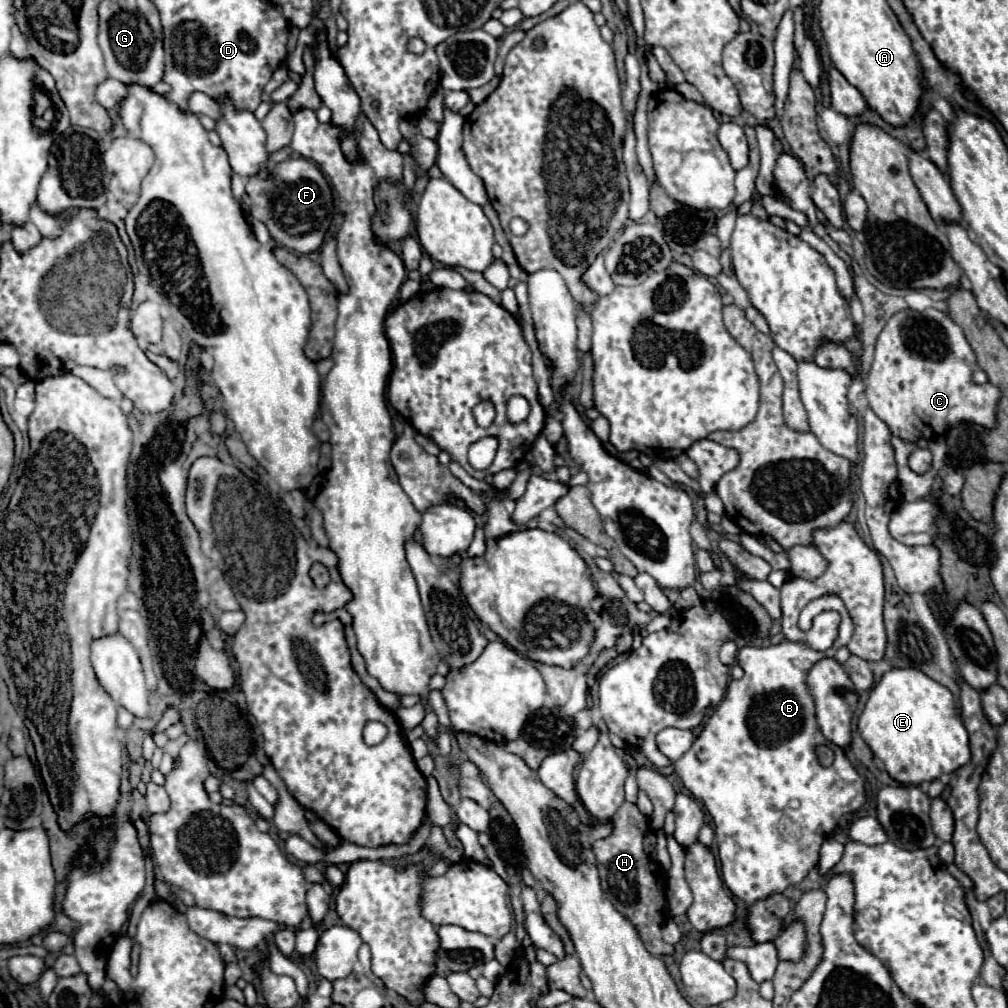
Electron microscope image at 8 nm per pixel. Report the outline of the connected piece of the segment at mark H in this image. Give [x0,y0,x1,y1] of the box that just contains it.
[593,801,675,957]

